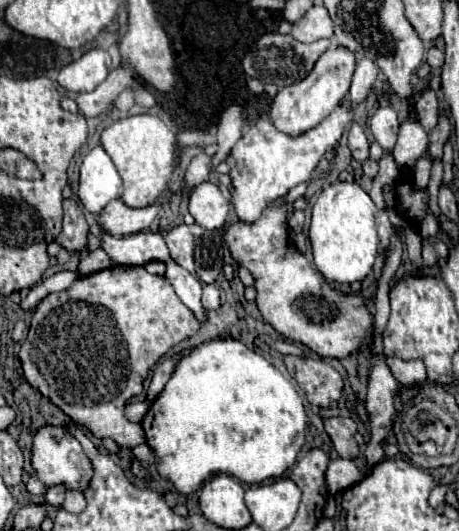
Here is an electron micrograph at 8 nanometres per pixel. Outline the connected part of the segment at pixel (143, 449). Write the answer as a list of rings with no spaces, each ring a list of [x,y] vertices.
[[[143,443],[143,444],[135,447],[132,451],[133,451],[134,456],[140,462],[148,464],[148,465],[154,464],[155,455],[146,443]]]

